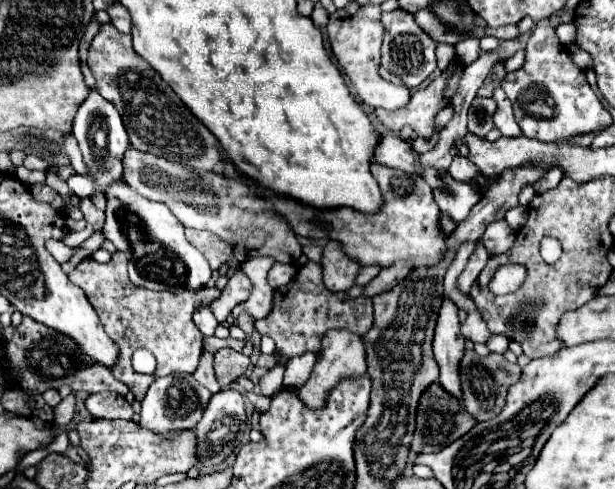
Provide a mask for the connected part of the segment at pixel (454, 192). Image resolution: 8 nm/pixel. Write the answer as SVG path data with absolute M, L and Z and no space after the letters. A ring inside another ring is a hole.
M442 173L442 181L448 185L448 191L434 191L436 203L442 213L448 213L456 223L460 223L472 205L476 205L482 199L482 193L476 193L468 183L454 181L448 173Z

